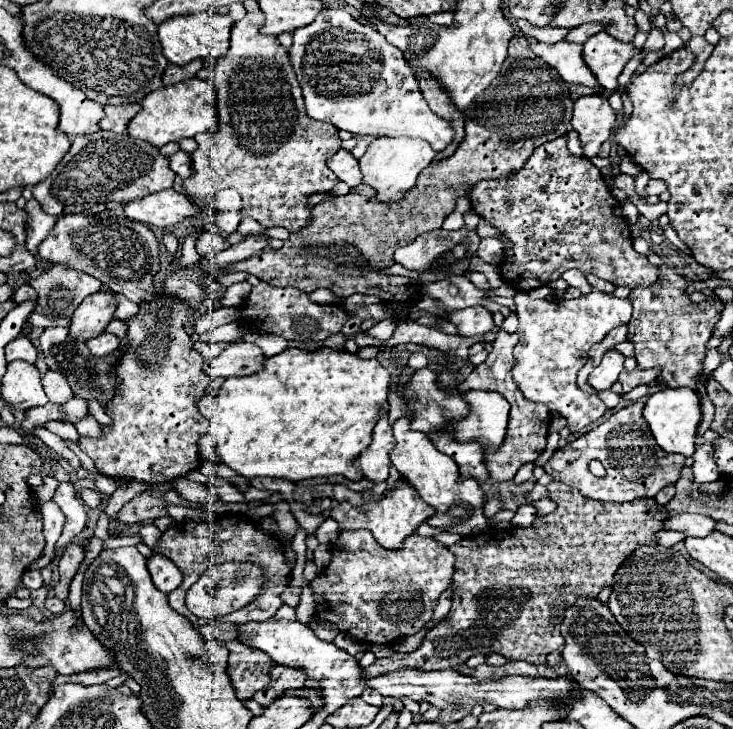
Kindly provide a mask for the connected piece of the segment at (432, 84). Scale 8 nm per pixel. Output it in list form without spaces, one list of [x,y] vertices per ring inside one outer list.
[[[418,77],[418,83],[420,83],[420,89],[422,89],[424,99],[428,101],[430,109],[438,117],[448,121],[454,131],[454,141],[448,145],[446,151],[436,153],[436,157],[432,161],[432,163],[436,163],[436,161],[450,157],[456,151],[456,147],[460,145],[460,141],[464,139],[464,117],[460,117],[460,113],[456,113],[456,109],[452,109],[452,105],[448,105],[448,97],[444,97],[444,93],[440,93],[440,89],[436,89],[436,81],[428,81],[428,77]]]

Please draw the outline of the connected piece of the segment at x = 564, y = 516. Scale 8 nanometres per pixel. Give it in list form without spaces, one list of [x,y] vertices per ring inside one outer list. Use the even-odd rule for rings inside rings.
[[[552,481],[548,485],[549,498],[558,503],[556,511],[546,515],[544,519],[536,519],[530,527],[526,529],[508,529],[508,531],[502,531],[502,535],[496,535],[496,537],[484,537],[484,535],[474,535],[474,537],[464,537],[460,539],[456,545],[448,547],[454,555],[456,555],[456,567],[454,567],[454,591],[452,591],[452,607],[450,607],[450,613],[444,621],[440,621],[434,629],[430,629],[426,633],[426,639],[422,643],[422,647],[418,647],[416,651],[410,651],[410,653],[394,653],[390,657],[384,657],[384,659],[376,659],[374,665],[366,667],[366,673],[368,675],[376,675],[376,673],[386,673],[386,671],[394,671],[394,669],[400,669],[400,667],[416,667],[416,669],[428,669],[428,671],[438,671],[438,669],[456,669],[460,667],[462,663],[466,663],[468,657],[472,655],[488,655],[488,653],[498,653],[498,655],[504,655],[508,661],[526,661],[526,663],[532,663],[532,665],[542,665],[546,663],[546,655],[552,653],[552,651],[560,651],[562,645],[564,645],[564,639],[560,637],[560,627],[558,623],[552,621],[552,615],[556,609],[562,607],[562,603],[566,601],[566,605],[572,605],[572,601],[576,601],[576,597],[584,595],[584,597],[596,597],[600,593],[602,587],[606,585],[612,585],[612,577],[616,573],[616,569],[620,567],[620,563],[638,547],[638,545],[654,545],[656,543],[656,537],[654,533],[662,529],[662,519],[666,519],[666,515],[650,515],[650,507],[656,505],[654,499],[636,499],[636,501],[624,501],[624,503],[610,503],[610,501],[596,501],[596,499],[588,499],[584,495],[580,495],[576,489],[564,485],[564,483],[558,483],[558,481]]]

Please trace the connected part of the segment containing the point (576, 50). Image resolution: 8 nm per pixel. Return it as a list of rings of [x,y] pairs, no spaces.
[[[558,41],[558,43],[532,43],[530,49],[540,55],[550,67],[558,71],[560,77],[564,77],[566,83],[578,83],[586,87],[600,87],[594,73],[584,65],[582,59],[582,45]]]

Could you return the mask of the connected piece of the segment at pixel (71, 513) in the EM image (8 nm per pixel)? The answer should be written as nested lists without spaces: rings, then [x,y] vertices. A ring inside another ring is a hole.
[[[54,465],[52,469],[54,469],[54,477],[60,481],[60,485],[54,493],[54,503],[66,515],[64,531],[56,543],[56,555],[60,555],[64,551],[64,547],[68,547],[74,541],[74,537],[80,535],[80,531],[86,527],[86,507],[84,507],[82,499],[78,497],[78,493],[74,491],[72,483],[68,481],[68,473],[60,465]]]

